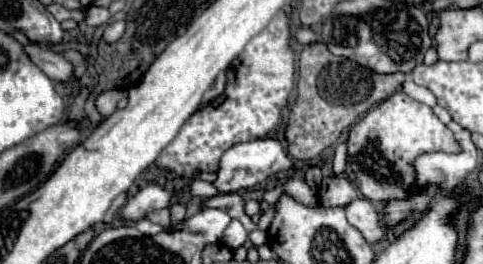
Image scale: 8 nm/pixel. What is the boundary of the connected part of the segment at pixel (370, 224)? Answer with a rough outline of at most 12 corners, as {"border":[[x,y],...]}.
{"border":[[352,201],[348,221],[370,245],[386,237],[372,201]]}

